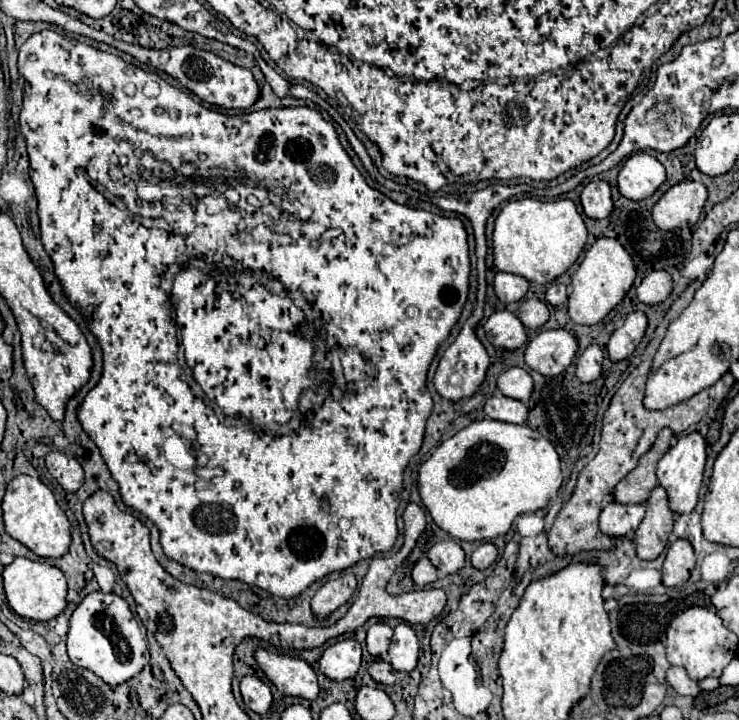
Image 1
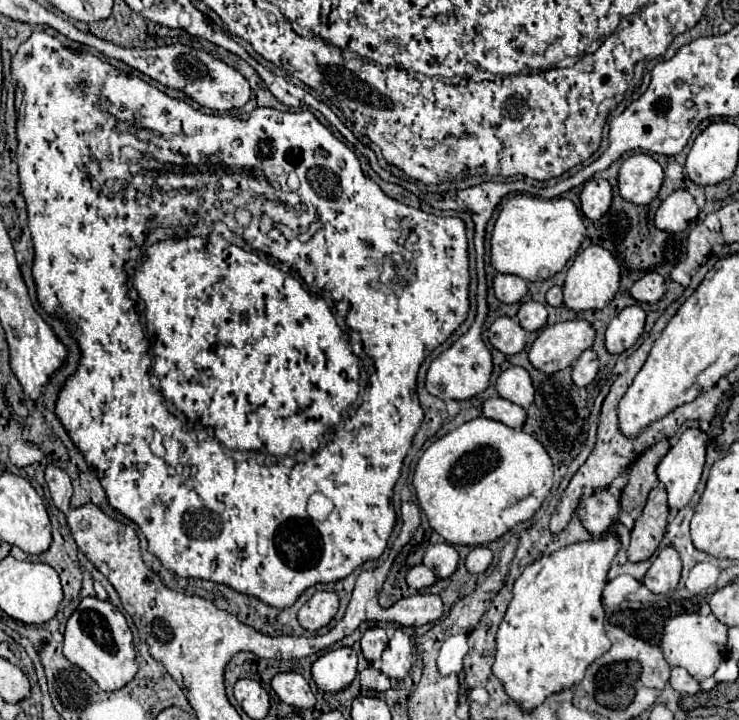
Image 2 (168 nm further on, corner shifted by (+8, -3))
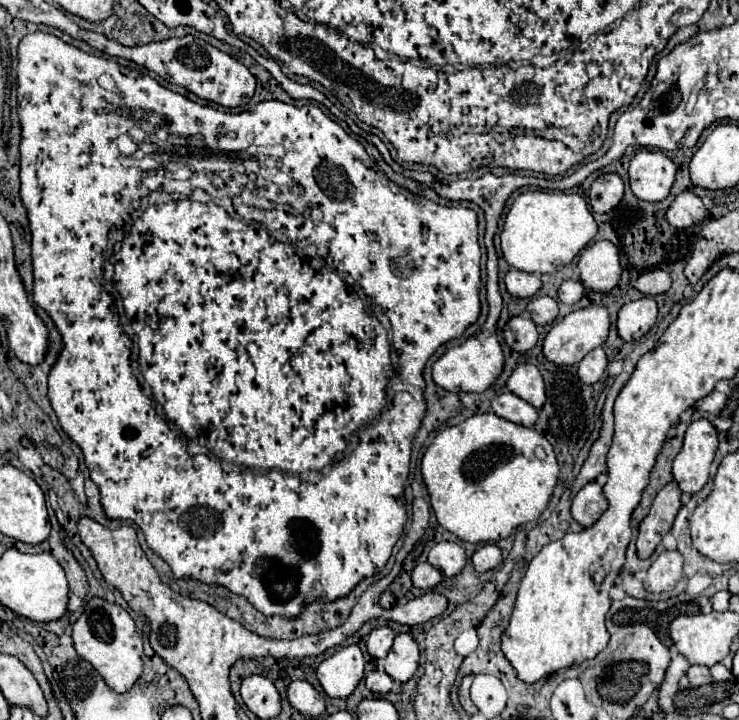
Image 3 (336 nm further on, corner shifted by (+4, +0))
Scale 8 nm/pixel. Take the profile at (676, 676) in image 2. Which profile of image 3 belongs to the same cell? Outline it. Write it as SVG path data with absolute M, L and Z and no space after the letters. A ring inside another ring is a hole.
M694 664L690 666L688 670L688 680L692 686L704 686L704 684L712 684L712 674L710 674L710 668L708 666L702 666L702 664Z

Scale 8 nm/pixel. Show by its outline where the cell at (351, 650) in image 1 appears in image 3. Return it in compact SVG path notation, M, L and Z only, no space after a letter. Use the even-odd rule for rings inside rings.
M358 646L340 648L316 670L316 678L330 698L348 698L362 680L362 676L364 656Z

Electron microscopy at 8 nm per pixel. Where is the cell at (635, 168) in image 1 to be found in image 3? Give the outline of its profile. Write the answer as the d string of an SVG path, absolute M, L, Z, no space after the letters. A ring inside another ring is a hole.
M642 150L630 162L630 188L640 200L660 202L670 194L676 170L676 164L660 150Z

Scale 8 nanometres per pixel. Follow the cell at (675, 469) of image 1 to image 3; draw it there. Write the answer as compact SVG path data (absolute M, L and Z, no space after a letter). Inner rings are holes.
M706 418L692 422L686 430L682 450L674 458L672 474L682 492L696 494L710 478L710 466L718 450L718 432Z

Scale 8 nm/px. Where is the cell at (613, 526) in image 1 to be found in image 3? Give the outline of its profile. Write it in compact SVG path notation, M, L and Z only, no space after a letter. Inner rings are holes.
M588 482L572 500L572 518L588 528L606 510L606 496L598 482Z

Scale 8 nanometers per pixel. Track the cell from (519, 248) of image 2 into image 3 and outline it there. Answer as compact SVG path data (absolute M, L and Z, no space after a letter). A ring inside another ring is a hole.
M528 190L514 200L504 220L504 230L500 236L502 254L504 260L516 270L552 274L570 264L574 256L596 236L596 230L596 220L580 194Z

